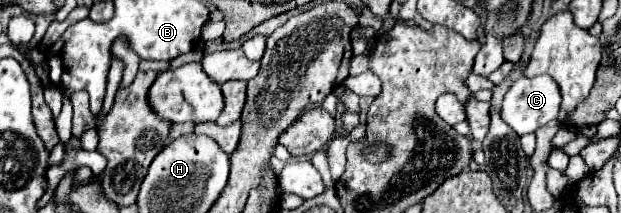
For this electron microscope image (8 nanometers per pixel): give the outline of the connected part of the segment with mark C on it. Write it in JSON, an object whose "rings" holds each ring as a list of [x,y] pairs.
{"rings":[[[545,75],[535,77],[535,79],[519,77],[503,99],[501,117],[505,123],[509,123],[513,127],[513,131],[517,135],[527,135],[527,133],[535,133],[539,127],[557,119],[559,109],[561,109],[561,91],[557,89],[557,83],[553,79],[549,79]]]}

